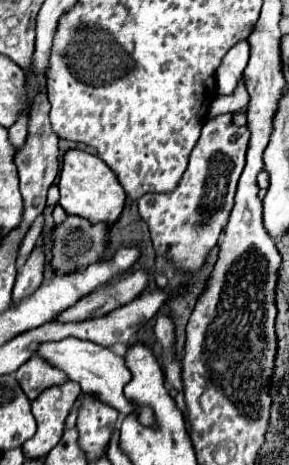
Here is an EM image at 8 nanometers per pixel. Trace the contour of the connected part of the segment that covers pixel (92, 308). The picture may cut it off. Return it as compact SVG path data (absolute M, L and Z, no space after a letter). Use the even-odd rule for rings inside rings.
M138 270L112 286L96 288L94 292L90 292L90 296L82 296L82 300L78 300L74 308L66 308L66 312L58 316L58 322L82 322L104 316L110 310L124 306L132 302L136 296L140 296L146 282L148 282L148 274Z

